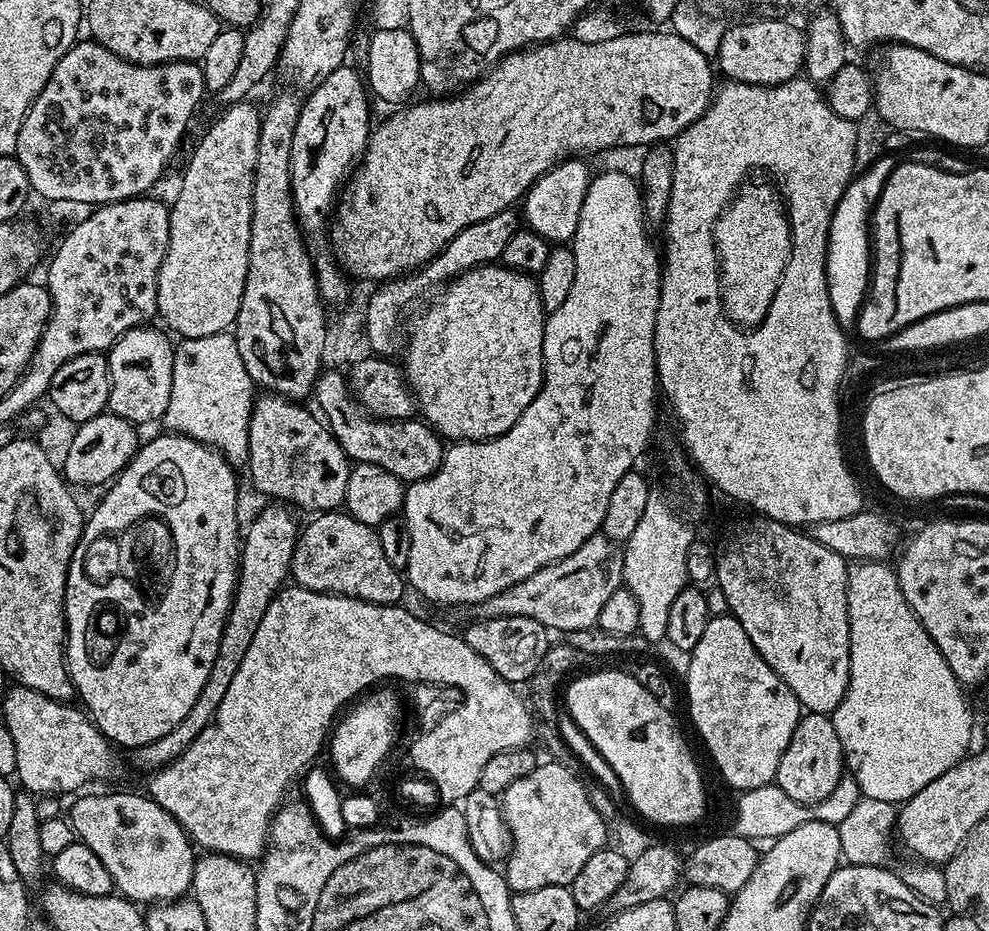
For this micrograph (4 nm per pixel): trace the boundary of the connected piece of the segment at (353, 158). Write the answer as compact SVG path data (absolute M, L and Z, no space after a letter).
M341 66L334 69L322 82L307 93L298 114L298 126L294 126L294 146L290 150L290 178L292 179L292 201L296 207L296 219L303 231L316 232L324 224L334 208L334 201L342 185L349 179L359 159L368 146L370 123L368 124L368 100L370 93L366 80L359 71Z

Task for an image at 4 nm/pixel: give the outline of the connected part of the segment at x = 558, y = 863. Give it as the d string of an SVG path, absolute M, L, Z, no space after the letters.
M540 762L532 773L518 778L502 793L504 820L512 836L512 851L503 865L502 875L513 893L542 890L542 886L571 885L578 870L582 870L582 865L590 859L590 854L605 847L606 826L591 805L585 782L580 781L576 774L561 764Z

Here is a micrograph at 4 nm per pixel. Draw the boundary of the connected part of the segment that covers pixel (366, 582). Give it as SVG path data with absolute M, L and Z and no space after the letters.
M344 510L322 512L311 517L308 525L299 529L294 546L291 579L299 587L315 592L333 592L336 596L349 596L375 604L400 604L403 601L406 580L401 569L390 566L386 553L382 551L379 531L373 525L363 524Z

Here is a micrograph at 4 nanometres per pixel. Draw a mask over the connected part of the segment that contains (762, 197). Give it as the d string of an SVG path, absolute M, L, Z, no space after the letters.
M748 184L745 188L743 185L717 215L716 225L712 227L716 263L720 265L720 299L724 301L724 313L737 326L755 326L766 318L792 253L792 221L788 219L781 193L773 188L768 184Z

